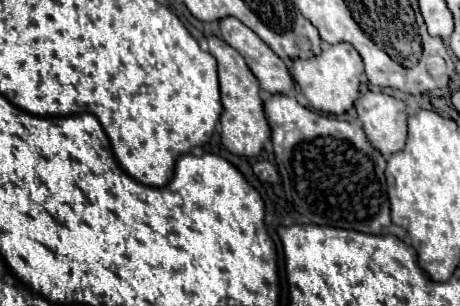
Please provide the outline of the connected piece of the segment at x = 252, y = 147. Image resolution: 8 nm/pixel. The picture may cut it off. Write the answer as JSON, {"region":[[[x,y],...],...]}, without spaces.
{"region":[[[216,35],[208,37],[208,49],[218,61],[218,79],[220,79],[220,95],[222,95],[222,115],[220,115],[220,125],[222,125],[222,145],[234,153],[234,155],[244,155],[244,157],[254,157],[262,151],[264,141],[270,139],[270,127],[264,115],[262,99],[260,99],[260,87],[252,71],[246,67],[242,55],[232,49],[226,41],[222,41]]]}

